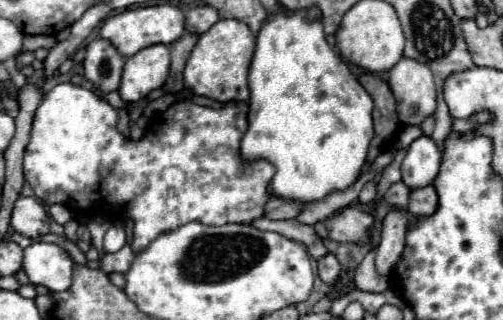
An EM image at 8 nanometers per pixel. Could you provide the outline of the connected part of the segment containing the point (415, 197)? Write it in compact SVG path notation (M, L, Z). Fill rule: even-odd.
M433 185L411 189L407 209L415 217L427 217L427 215L435 213L435 209L437 209L437 193L435 193Z

